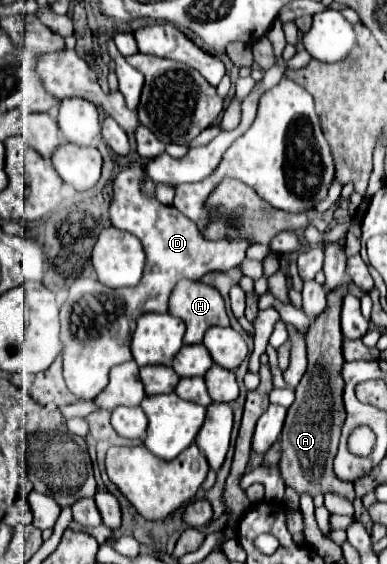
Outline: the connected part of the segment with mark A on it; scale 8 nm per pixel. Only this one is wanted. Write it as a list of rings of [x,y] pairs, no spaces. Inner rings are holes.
[[[328,292],[326,310],[310,324],[306,334],[308,348],[308,370],[296,386],[296,400],[288,408],[288,416],[280,436],[280,472],[286,486],[294,488],[298,494],[340,494],[346,500],[354,500],[354,484],[338,480],[332,470],[332,460],[338,450],[340,430],[344,424],[344,380],[340,376],[340,368],[344,364],[342,358],[342,330],[340,330],[340,306],[344,298],[342,292]]]

